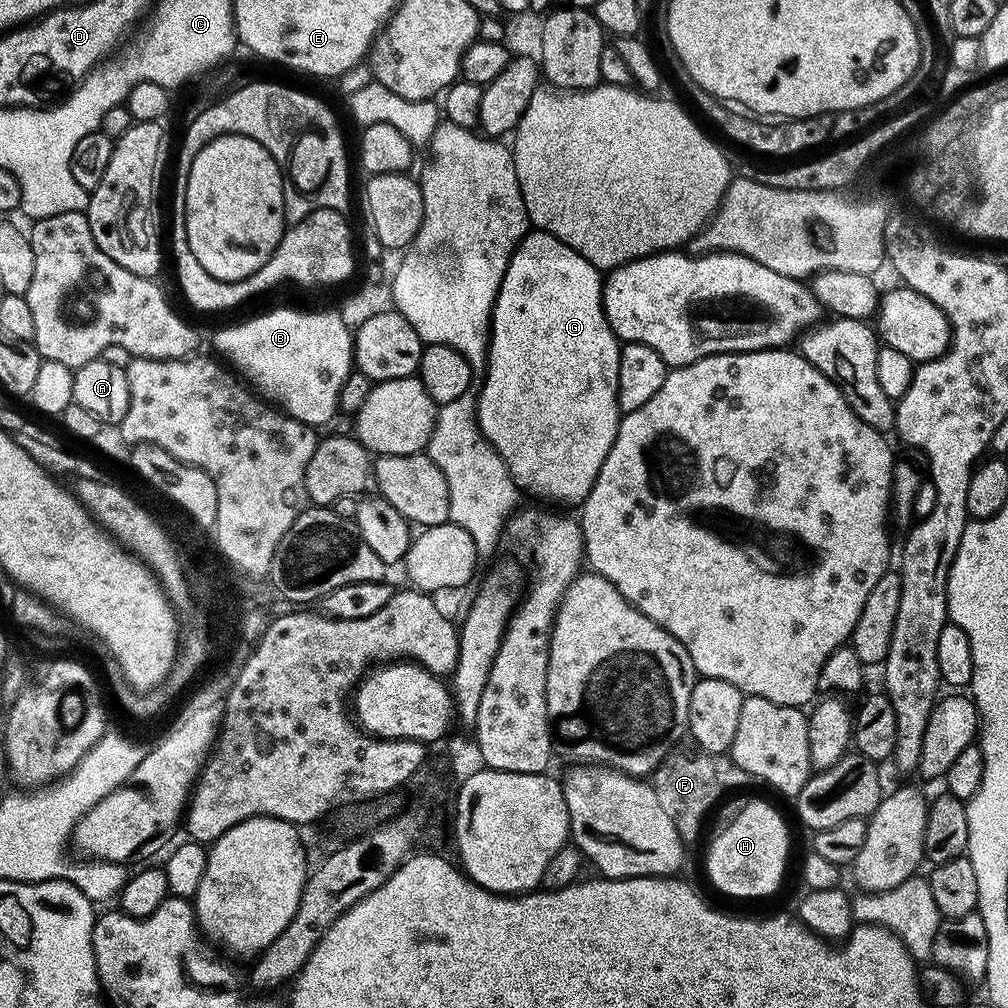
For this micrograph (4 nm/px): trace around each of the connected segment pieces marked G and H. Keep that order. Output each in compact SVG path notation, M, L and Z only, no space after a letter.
M539 230L529 231L517 245L516 252L509 260L508 269L498 290L496 304L493 306L487 369L482 376L484 385L480 390L478 389L476 406L476 419L479 420L480 432L508 465L512 481L520 490L525 493L533 492L536 496L545 496L548 500L576 500L576 502L582 502L590 494L602 470L602 462L606 462L606 454L610 454L614 446L616 430L622 419L618 402L618 366L621 347L621 341L617 340L608 320L604 317L604 280L601 269L594 267L586 258L582 258L582 254L575 252L569 244L563 244L557 236Z
M752 800L716 837L708 848L708 857L704 860L708 871L708 880L724 896L733 896L736 900L760 900L763 896L772 896L784 880L784 871L788 868L788 828L780 817L780 812L764 800Z

